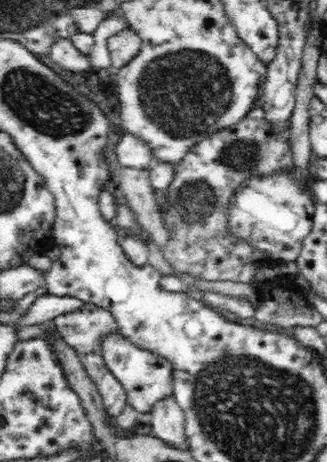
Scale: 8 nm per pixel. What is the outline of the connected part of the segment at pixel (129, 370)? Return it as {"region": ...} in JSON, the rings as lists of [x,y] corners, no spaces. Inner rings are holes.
{"region":[[[118,327],[113,330],[106,330],[97,335],[97,344],[99,345],[99,356],[106,369],[116,378],[116,381],[122,386],[126,394],[127,405],[133,407],[138,413],[148,413],[152,411],[155,401],[166,394],[172,392],[172,385],[169,382],[171,378],[171,369],[167,361],[158,357],[155,353],[138,346],[130,336],[120,331]]]}

